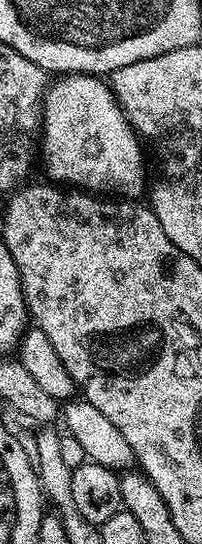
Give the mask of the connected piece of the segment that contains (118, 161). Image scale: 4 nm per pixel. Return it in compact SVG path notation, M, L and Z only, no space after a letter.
M64 74L46 88L42 101L41 163L47 166L48 180L87 193L102 193L107 197L126 197L132 201L148 190L147 167L143 164L143 147L131 122L119 108L110 86L97 75Z

